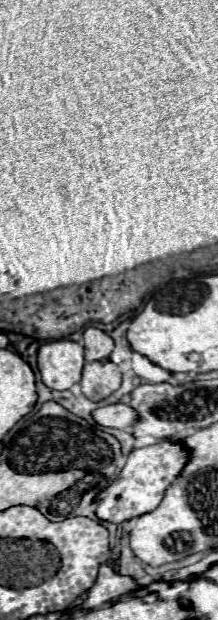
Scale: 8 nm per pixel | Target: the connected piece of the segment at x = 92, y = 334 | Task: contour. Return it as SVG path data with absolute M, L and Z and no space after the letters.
M87 328L83 332L83 346L85 346L85 360L107 360L113 352L113 340L99 328Z

